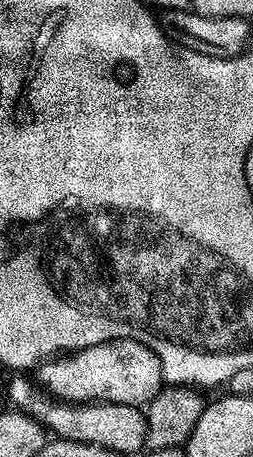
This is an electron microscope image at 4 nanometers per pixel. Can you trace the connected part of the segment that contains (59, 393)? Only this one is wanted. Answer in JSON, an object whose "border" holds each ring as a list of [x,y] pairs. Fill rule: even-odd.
{"border":[[[111,339],[108,343],[86,347],[84,351],[69,353],[53,360],[48,360],[40,366],[40,382],[45,383],[44,388],[56,398],[69,399],[74,395],[73,387],[86,387],[84,395],[91,401],[104,401],[108,403],[131,403],[137,408],[151,402],[153,396],[164,390],[163,370],[161,361],[145,345],[141,345],[135,339]]]}

